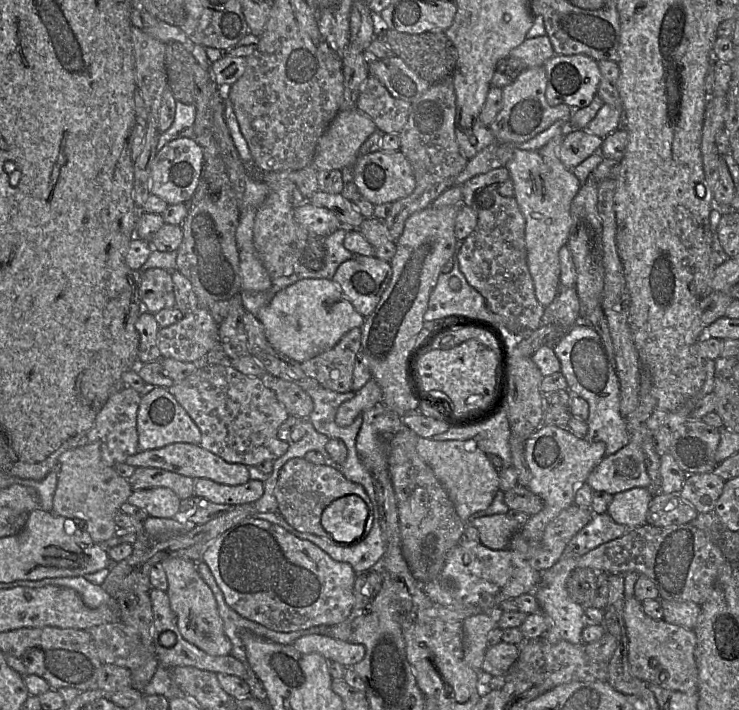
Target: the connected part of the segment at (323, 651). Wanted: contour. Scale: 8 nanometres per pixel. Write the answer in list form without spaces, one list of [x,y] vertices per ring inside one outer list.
[[[323,634],[304,635],[292,646],[303,654],[319,653],[328,661],[335,661],[345,667],[360,662],[365,655],[365,647],[359,643],[338,640]]]

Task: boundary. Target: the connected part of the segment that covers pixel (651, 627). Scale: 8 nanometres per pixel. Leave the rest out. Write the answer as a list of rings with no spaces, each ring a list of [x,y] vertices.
[[[635,596],[626,598],[623,617],[629,641],[628,661],[632,675],[668,690],[697,693],[697,638],[694,630],[663,619],[652,619],[645,614],[642,603]]]

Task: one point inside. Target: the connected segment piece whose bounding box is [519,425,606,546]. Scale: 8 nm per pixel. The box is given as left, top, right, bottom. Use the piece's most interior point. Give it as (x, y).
(559, 462)

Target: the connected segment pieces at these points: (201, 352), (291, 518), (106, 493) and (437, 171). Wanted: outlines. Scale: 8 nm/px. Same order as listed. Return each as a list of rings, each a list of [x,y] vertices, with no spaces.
[[[207,308],[185,314],[179,322],[160,327],[157,345],[162,358],[182,362],[203,362],[207,353],[219,344],[219,324]]]
[[[292,458],[281,468],[275,487],[275,497],[278,504],[277,513],[289,525],[300,532],[314,534],[336,544],[343,543],[331,539],[321,525],[321,515],[331,502],[347,495],[360,497],[370,507],[373,515],[373,504],[364,487],[347,480],[341,471],[334,466],[313,464],[304,458]]]
[[[85,442],[66,451],[59,458],[58,482],[52,512],[72,520],[83,521],[92,540],[103,544],[114,535],[117,529],[114,517],[132,492],[128,480],[103,462],[98,446]]]
[[[452,78],[431,86],[410,105],[407,123],[399,132],[400,151],[409,160],[415,175],[414,192],[392,203],[384,224],[393,241],[402,235],[407,219],[431,206],[443,192],[455,186],[456,178],[465,169],[468,159],[459,149],[455,134],[456,94]]]

